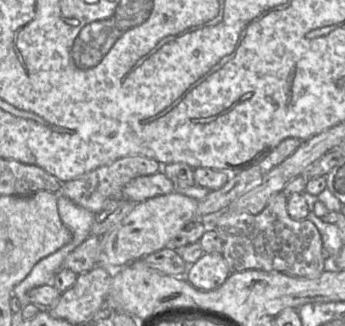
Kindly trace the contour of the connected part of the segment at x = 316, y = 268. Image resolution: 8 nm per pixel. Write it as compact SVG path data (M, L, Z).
M280 191L257 214L222 210L212 221L223 241L222 255L231 273L245 270L278 271L291 276L315 279L328 268L322 257L323 241L316 225L305 218L295 220L287 211L288 199Z

